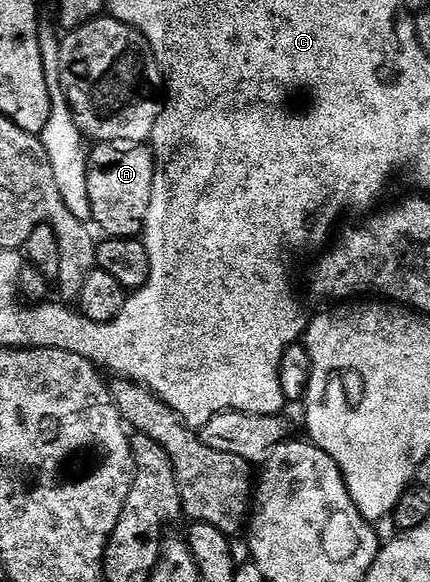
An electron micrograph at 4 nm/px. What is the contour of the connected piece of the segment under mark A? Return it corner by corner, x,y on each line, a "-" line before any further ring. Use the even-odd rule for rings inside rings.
111,140
98,142
89,150
86,178
91,222
97,230
102,230
105,238
136,238
144,231
147,212
151,208
151,188
155,184
156,171
157,159
153,157
152,149
144,142

